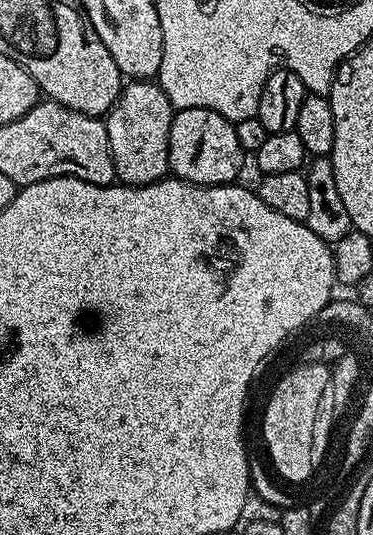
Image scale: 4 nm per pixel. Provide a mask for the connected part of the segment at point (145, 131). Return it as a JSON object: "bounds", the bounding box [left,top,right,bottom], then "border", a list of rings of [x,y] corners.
{"bounds":[104,80,174,188],"border":[[[129,80],[122,87],[113,109],[104,117],[107,142],[111,146],[111,158],[120,183],[131,184],[134,188],[138,188],[156,180],[166,179],[169,172],[169,135],[174,111],[174,106],[165,91],[153,80]]]}

